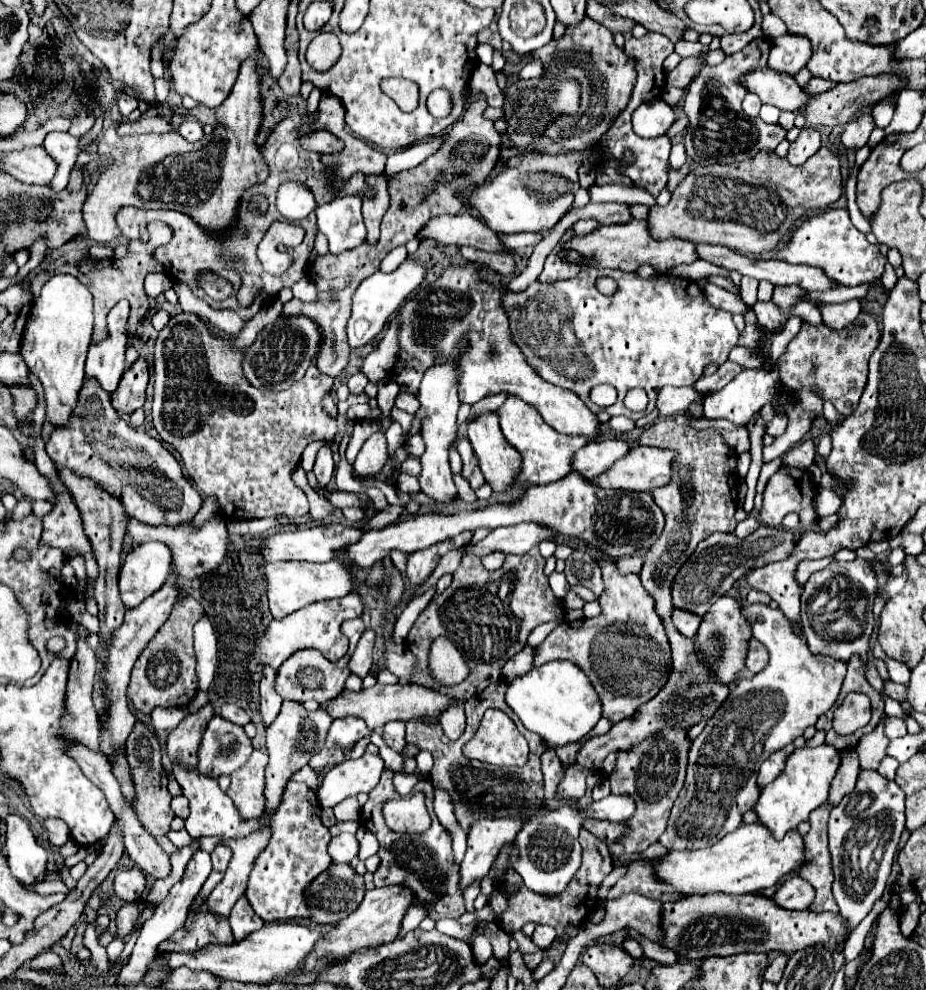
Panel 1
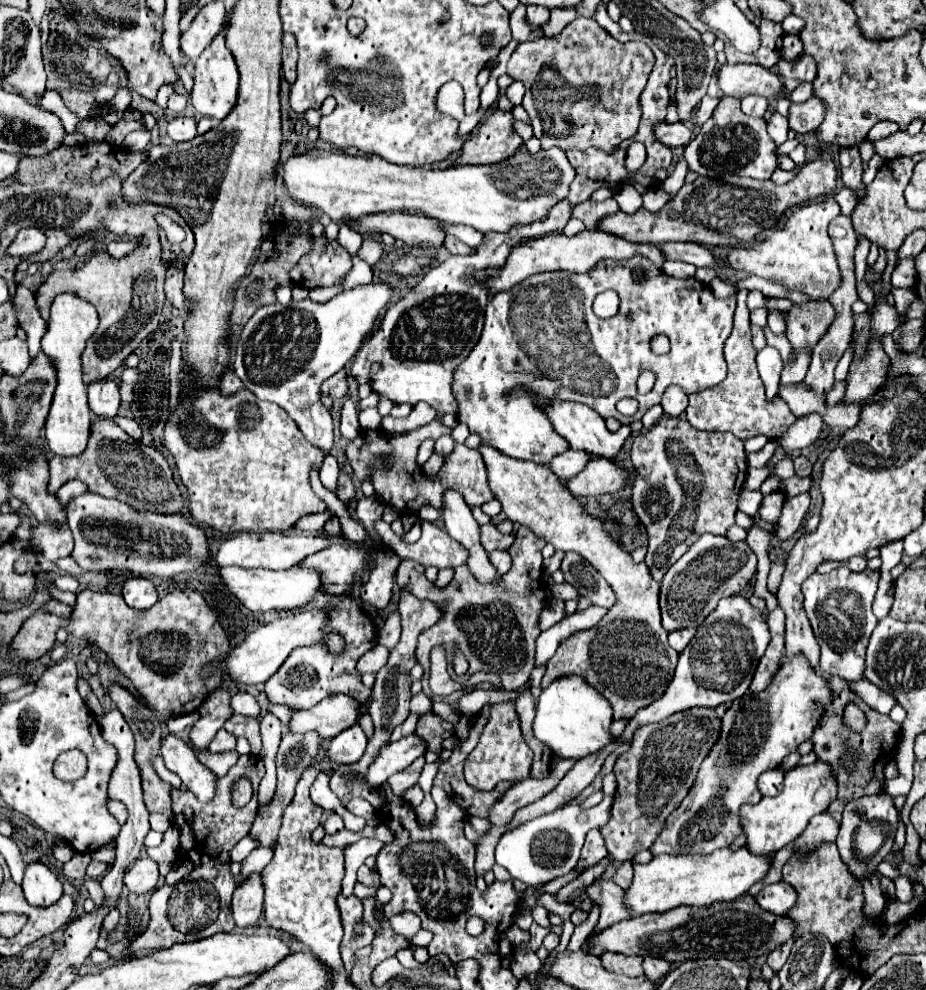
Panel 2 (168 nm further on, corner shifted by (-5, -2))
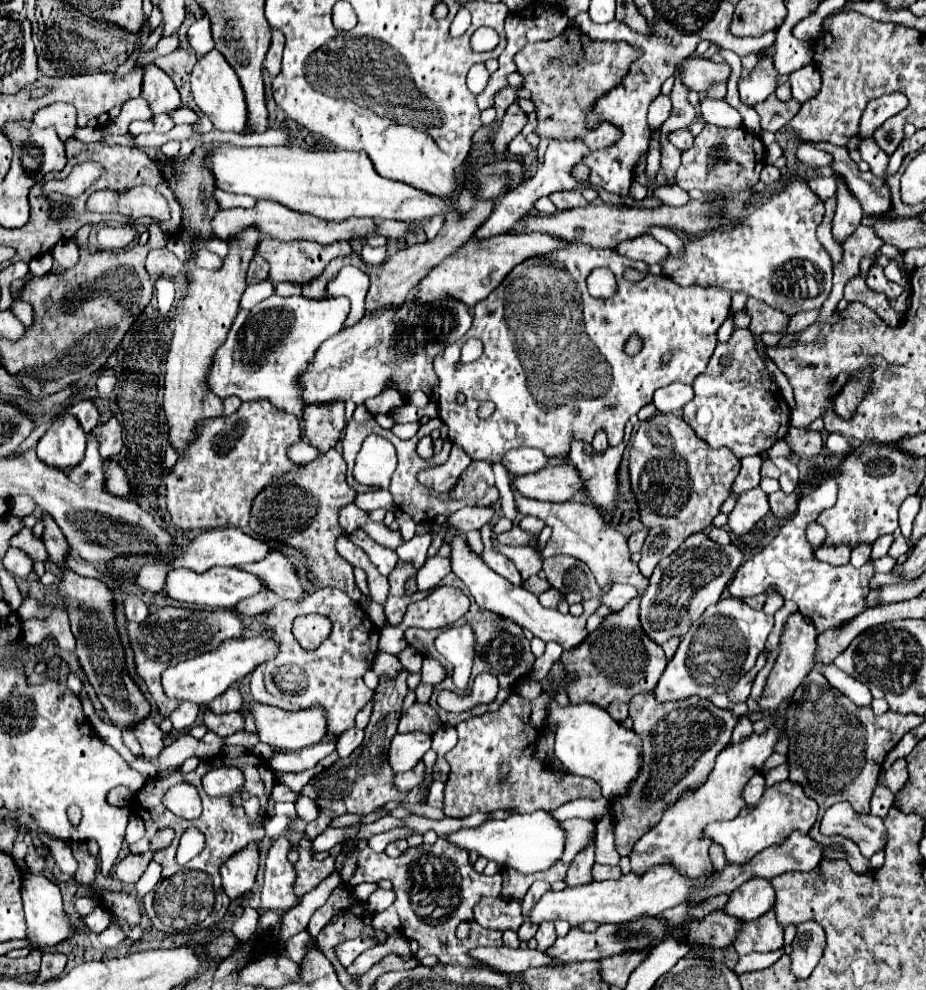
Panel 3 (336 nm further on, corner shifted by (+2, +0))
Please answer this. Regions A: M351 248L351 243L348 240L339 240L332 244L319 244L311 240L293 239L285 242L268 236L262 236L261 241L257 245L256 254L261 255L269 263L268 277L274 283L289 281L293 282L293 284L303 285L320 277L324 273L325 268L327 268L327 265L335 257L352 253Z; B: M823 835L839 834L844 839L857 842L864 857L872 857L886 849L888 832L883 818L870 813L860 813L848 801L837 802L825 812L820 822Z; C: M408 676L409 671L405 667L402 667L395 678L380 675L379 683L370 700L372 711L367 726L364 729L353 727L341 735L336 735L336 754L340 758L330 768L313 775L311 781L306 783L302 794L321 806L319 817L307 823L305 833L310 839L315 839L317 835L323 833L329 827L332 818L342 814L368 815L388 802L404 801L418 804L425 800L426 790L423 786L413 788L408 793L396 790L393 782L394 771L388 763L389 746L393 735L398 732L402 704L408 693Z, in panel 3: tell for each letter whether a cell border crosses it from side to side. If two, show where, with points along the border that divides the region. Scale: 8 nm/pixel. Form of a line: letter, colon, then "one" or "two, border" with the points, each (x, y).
A: one
B: one
C: two, border (364, 729), (360, 744), (348, 756), (340, 757)

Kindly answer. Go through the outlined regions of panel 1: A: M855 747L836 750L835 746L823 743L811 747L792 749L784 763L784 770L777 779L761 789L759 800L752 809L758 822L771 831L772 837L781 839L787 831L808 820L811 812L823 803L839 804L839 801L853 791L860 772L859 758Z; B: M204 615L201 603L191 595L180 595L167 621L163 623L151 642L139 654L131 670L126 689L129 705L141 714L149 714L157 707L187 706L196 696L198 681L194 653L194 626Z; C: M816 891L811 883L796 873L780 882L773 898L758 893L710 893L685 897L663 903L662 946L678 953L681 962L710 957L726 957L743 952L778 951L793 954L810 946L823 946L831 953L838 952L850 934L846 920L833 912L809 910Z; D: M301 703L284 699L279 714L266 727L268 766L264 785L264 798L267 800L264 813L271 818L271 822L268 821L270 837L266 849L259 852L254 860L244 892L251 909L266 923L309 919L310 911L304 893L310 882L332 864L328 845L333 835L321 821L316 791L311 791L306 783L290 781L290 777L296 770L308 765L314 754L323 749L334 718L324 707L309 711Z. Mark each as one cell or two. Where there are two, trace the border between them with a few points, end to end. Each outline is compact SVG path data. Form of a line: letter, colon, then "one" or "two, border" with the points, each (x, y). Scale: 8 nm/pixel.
A: two, border (840, 751), (839, 765), (830, 783), (828, 802)
B: one
C: two, border (771, 900), (786, 909), (808, 910)
D: two, border (289, 780), (282, 791), (277, 807), (267, 814)

